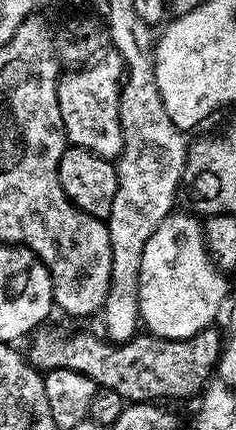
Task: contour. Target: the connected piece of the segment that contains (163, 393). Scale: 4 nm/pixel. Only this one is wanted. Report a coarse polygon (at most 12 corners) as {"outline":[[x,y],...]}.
{"outline":[[37,330],[27,359],[75,370],[126,402],[196,397],[219,355],[186,340]]}

